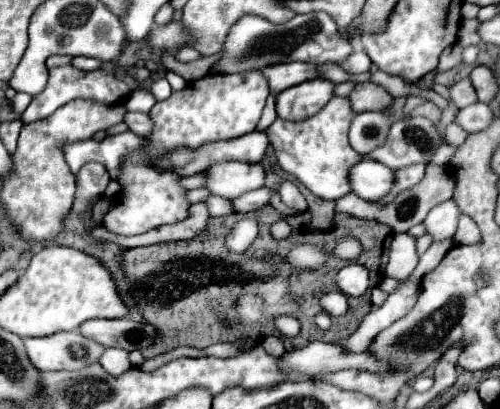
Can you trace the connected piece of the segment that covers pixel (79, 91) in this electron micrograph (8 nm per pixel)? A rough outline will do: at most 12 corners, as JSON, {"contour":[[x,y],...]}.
{"contour":[[49,69],[49,83],[23,111],[45,119],[69,99],[107,105],[129,95],[129,87],[103,71]]}

